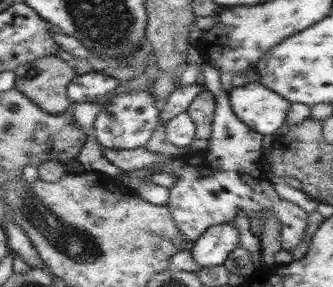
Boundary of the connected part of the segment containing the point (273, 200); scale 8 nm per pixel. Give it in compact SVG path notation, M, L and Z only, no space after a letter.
M204 61L199 67L204 88L215 96L216 110L209 149L199 150L199 154L193 154L187 160L187 165L180 164L176 158L173 162L168 161L162 169L179 178L170 189L166 204L177 227L183 231L186 240L196 241L211 225L231 223L239 209L245 210L247 216L258 217L263 222L267 209L273 209L281 221L281 246L286 250L294 251L295 246L301 243L305 235L308 223L307 212L276 194L272 182L268 180L267 174L259 165L264 159L261 154L261 140L264 136L246 126L233 113L230 94L223 90L219 69Z

